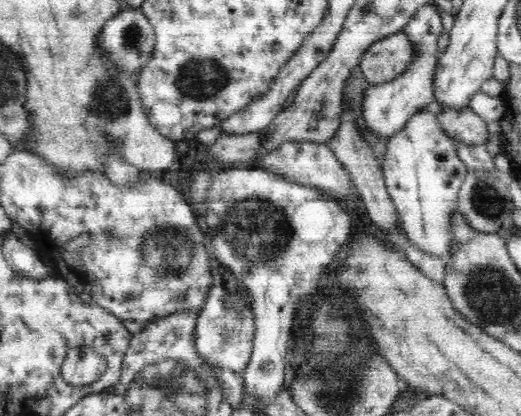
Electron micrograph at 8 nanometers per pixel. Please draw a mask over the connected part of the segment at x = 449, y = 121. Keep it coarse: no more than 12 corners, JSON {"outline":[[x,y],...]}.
{"outline":[[469,106],[439,108],[441,128],[456,141],[485,145],[486,121]]}

